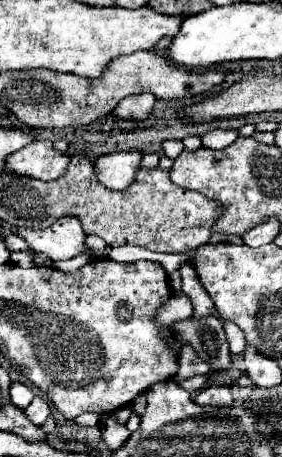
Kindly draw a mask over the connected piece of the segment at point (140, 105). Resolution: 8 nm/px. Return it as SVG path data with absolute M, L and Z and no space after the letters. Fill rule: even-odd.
M143 92L143 94L131 94L127 98L123 98L117 108L113 110L117 116L125 118L125 120L145 120L151 112L155 104L155 96L151 96L149 92Z

